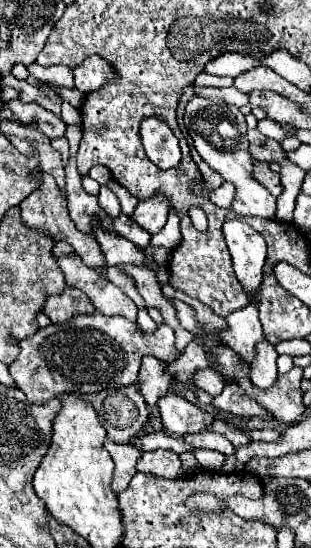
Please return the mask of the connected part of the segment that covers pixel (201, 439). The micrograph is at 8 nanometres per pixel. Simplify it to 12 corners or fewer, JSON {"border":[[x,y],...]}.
{"border":[[214,431],[182,437],[190,445],[234,455],[234,445]]}

